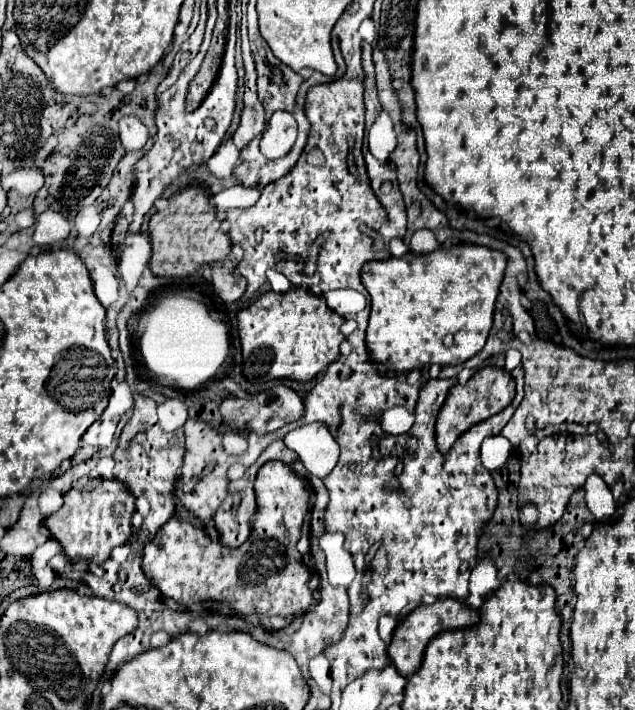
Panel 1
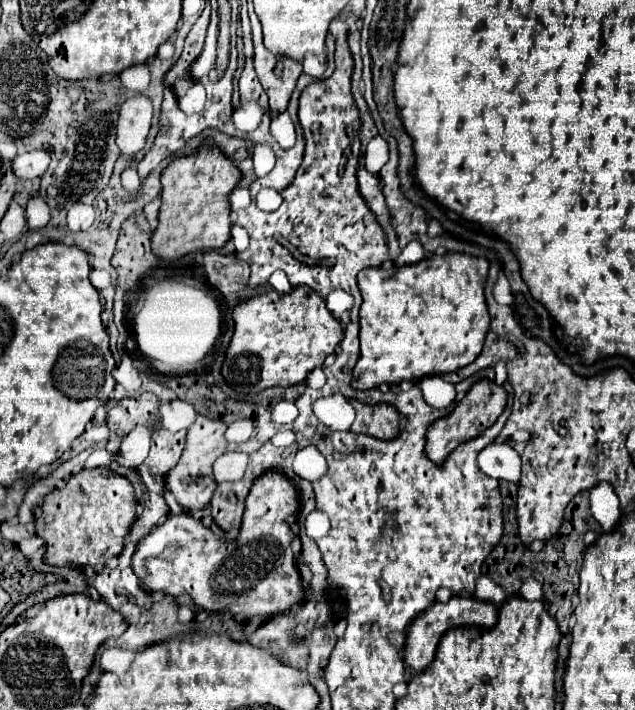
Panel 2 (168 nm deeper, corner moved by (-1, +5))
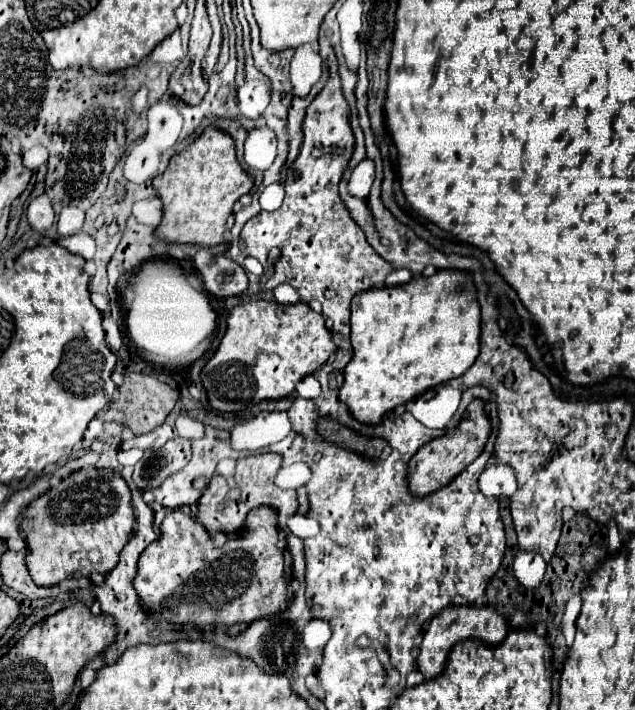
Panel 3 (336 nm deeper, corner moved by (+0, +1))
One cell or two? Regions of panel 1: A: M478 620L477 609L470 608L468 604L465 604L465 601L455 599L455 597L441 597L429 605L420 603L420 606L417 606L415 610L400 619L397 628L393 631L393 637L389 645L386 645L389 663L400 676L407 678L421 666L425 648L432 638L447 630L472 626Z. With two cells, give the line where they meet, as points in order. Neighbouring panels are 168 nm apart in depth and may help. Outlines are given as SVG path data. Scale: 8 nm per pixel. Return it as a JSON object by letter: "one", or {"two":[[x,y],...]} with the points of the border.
{"A":"one"}

